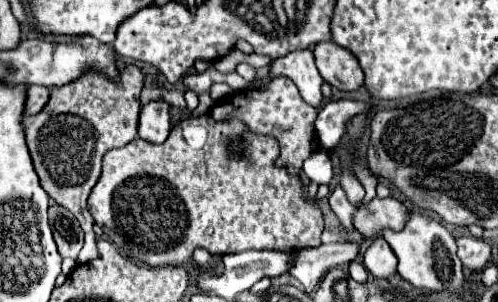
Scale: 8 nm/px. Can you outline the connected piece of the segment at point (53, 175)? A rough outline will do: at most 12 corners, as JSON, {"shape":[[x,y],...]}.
{"shape":[[88,73],[24,117],[40,185],[84,229],[102,157],[138,131],[144,75]]}

